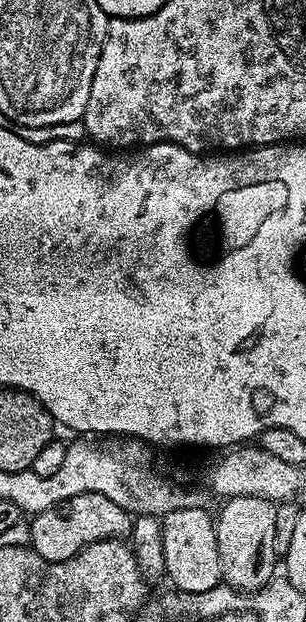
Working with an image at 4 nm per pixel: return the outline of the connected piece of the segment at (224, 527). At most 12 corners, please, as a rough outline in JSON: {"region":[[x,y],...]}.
{"region":[[235,497],[215,515],[222,580],[256,592],[279,571],[276,506]]}

